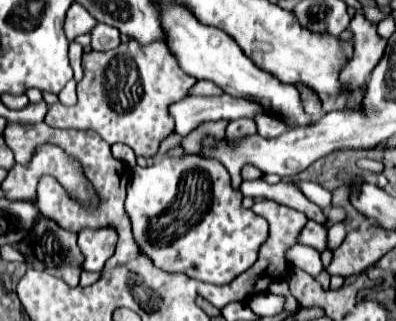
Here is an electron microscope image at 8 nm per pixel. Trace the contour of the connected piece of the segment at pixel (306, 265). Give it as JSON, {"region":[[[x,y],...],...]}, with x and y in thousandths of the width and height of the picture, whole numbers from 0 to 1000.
{"region":[[[742,763],[722,782],[722,807],[737,832],[753,832],[753,838],[768,838],[773,850],[783,850],[788,863],[798,863],[818,832],[813,832],[813,813],[808,813],[808,788],[788,769],[773,769],[773,763]]]}

